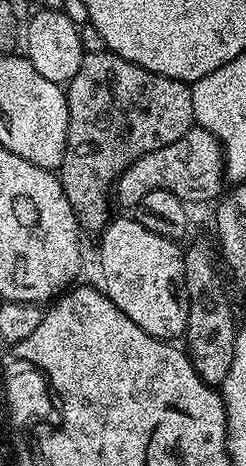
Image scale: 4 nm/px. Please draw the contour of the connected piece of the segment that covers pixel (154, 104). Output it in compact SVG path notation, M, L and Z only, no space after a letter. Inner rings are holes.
M99 48L93 52L85 53L81 67L75 72L72 79L66 83L66 97L68 100L68 131L66 132L66 152L62 156L62 164L58 171L60 187L65 196L70 200L70 208L76 213L76 225L81 231L88 230L103 231L110 221L110 213L108 214L108 202L110 206L110 195L113 193L116 185L116 179L122 176L122 172L126 172L126 168L130 168L130 164L134 164L136 158L146 156L146 152L154 152L166 148L166 144L174 144L174 140L178 140L178 136L186 136L186 132L192 129L196 117L194 116L194 104L192 103L192 88L189 83L179 82L173 78L167 78L161 74L150 72L146 68L142 68L138 64L134 64L130 60L126 60L120 54L113 54L107 49Z

